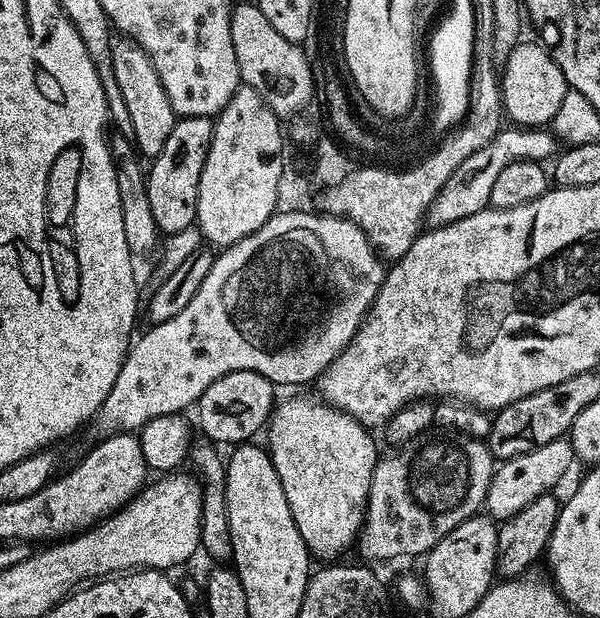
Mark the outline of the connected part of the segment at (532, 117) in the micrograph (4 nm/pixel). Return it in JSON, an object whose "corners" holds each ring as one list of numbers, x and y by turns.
{"corners":[[522,40,508,56,506,65,501,67,502,108,507,119,510,118,518,128,546,128,560,108,567,92,566,77,560,72,557,57,534,42]]}

